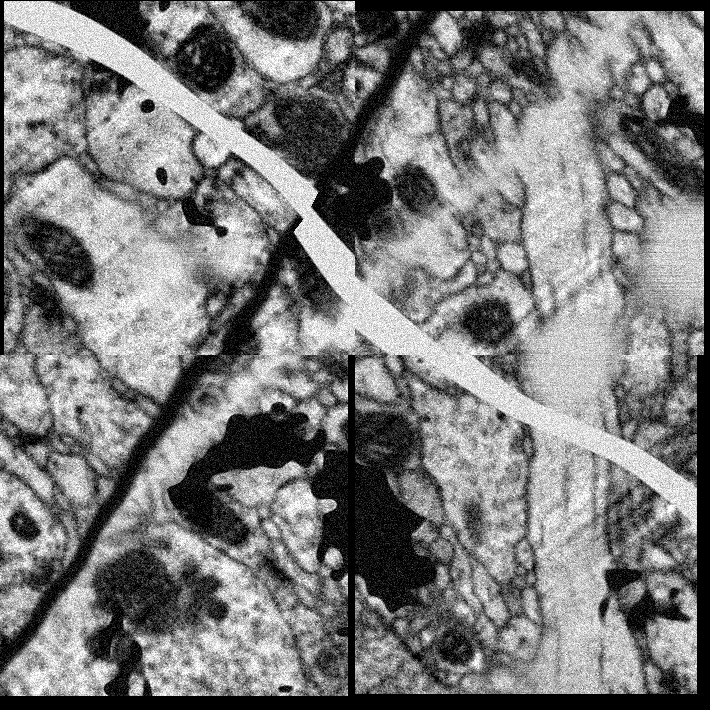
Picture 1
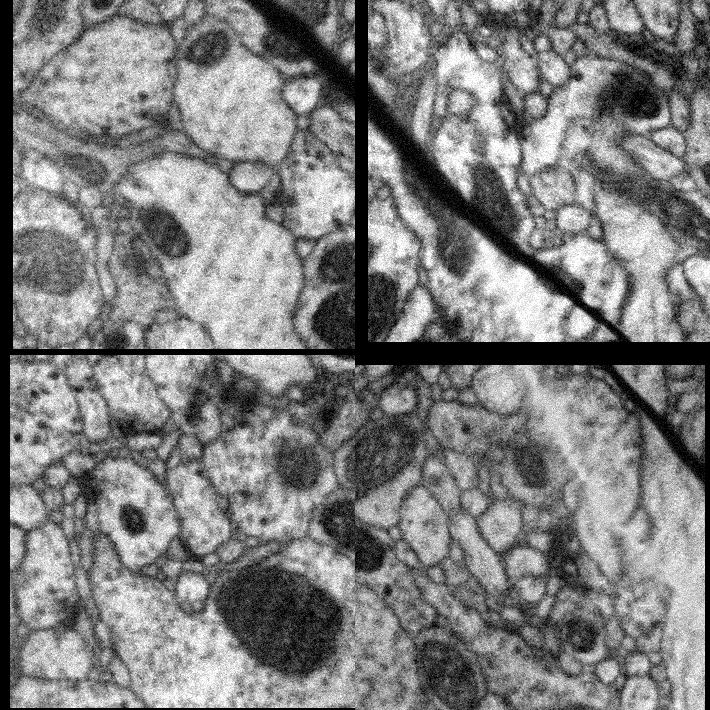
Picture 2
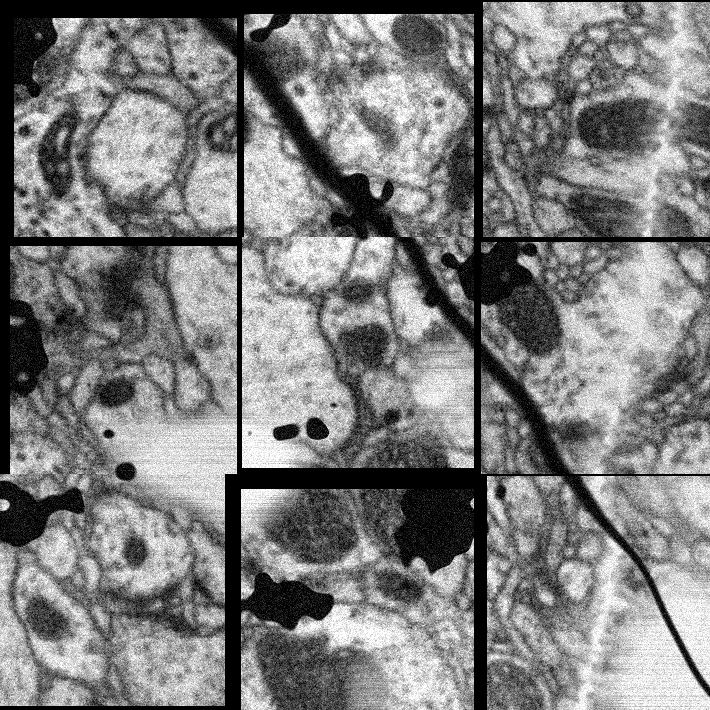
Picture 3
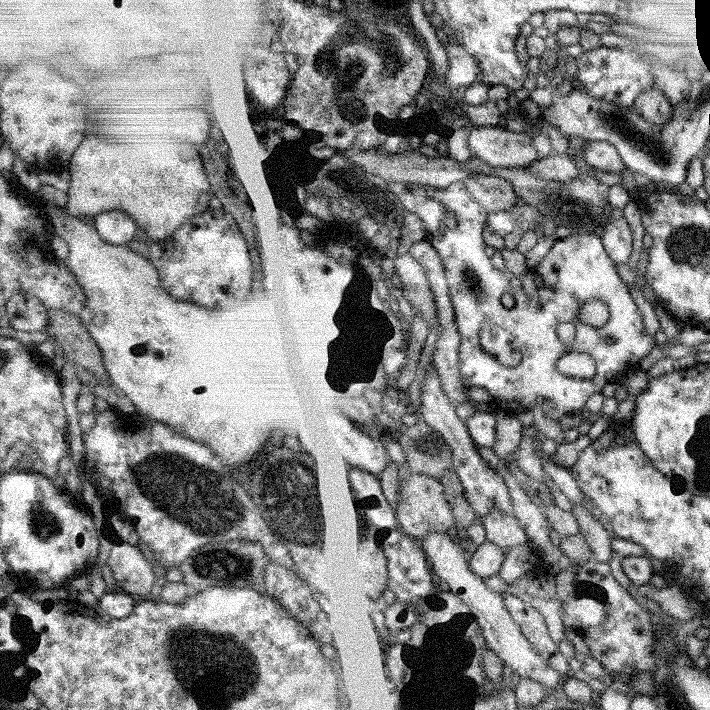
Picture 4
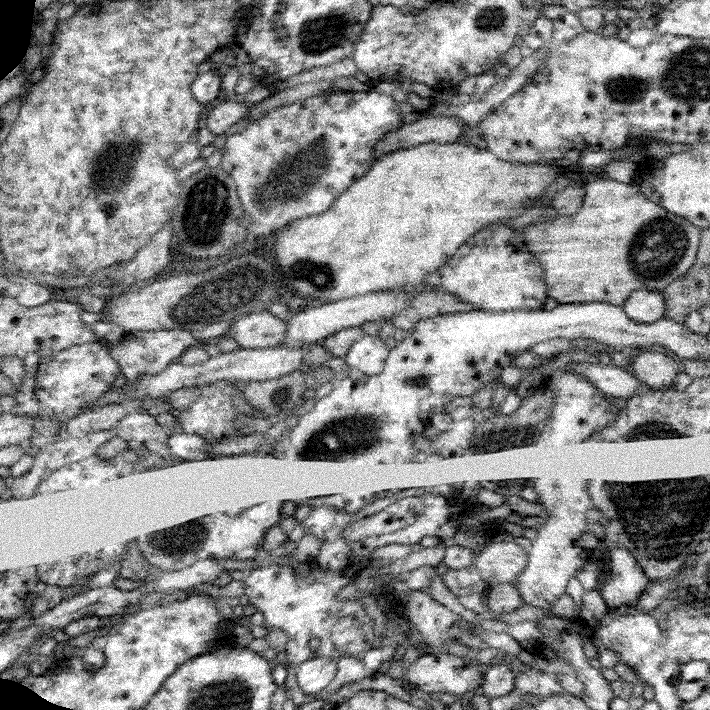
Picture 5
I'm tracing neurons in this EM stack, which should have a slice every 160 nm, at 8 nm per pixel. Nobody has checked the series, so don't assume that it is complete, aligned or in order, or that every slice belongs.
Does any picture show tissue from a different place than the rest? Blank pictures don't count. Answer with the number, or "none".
none

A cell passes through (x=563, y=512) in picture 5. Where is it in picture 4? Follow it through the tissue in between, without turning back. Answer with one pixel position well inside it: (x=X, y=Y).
(x=497, y=147)

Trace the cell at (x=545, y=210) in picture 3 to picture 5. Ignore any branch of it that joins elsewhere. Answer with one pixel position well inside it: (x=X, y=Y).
(x=500, y=560)

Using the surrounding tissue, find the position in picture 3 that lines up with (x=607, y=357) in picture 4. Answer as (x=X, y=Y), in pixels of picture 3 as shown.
(x=672, y=356)

